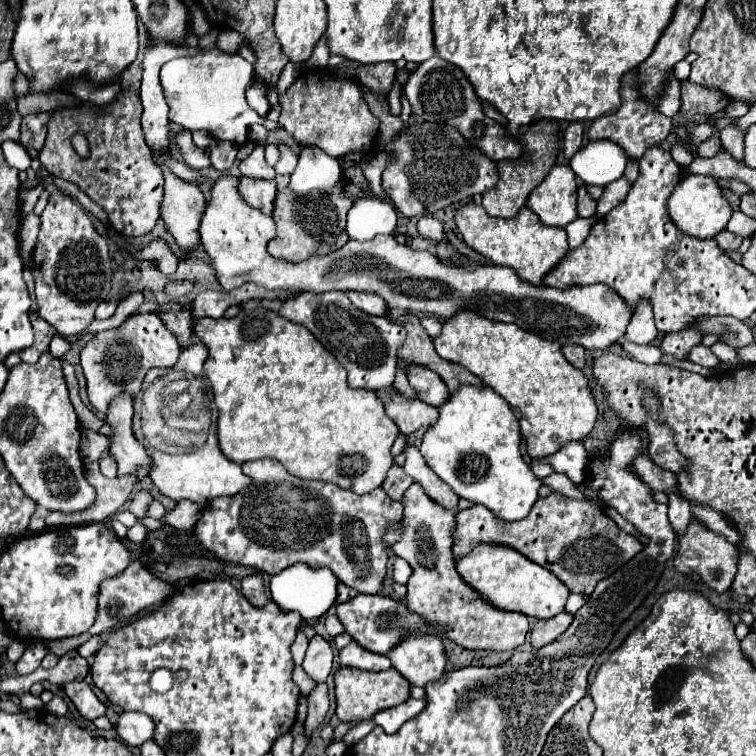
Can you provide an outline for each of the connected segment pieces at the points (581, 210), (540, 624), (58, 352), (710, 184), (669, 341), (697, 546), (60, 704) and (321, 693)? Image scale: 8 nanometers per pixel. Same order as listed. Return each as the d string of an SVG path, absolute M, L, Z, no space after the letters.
M586 185L578 187L578 217L594 217L596 213L596 201L588 197Z
M560 613L552 619L542 619L542 621L536 621L536 625L532 627L532 635L530 635L530 643L534 649L540 649L548 643L552 643L558 635L562 635L570 623L572 623L572 615L570 613Z
M56 335L56 337L52 339L52 343L50 343L50 353L52 353L54 357L62 359L64 353L68 353L68 351L70 351L70 343L68 343L64 337Z
M688 173L680 179L676 189L668 197L666 209L670 213L670 219L674 221L674 225L680 231L684 231L686 235L698 237L698 239L712 239L718 231L722 231L726 227L726 223L732 215L732 207L722 197L720 187L716 185L716 181L712 177L694 175L694 173Z
M684 329L684 331L678 331L678 333L668 333L664 339L662 339L662 353L668 353L668 355L674 355L678 359L686 359L686 355L690 353L690 349L694 345L698 345L702 341L702 333L696 331L696 329Z
M694 517L690 519L688 529L684 533L678 533L678 551L674 557L674 567L686 575L696 573L702 579L702 583L714 589L716 593L724 593L730 589L734 575L738 571L738 559L740 559L740 551L736 545L726 541L724 535L714 533L708 527L704 527Z
M54 695L54 697L50 699L50 703L46 705L46 709L48 709L52 715L58 715L58 717L66 715L66 711L68 711L68 707L66 707L64 699L62 699L62 697L58 697L58 695Z
M320 683L308 697L308 717L306 717L306 735L312 737L314 731L320 727L328 713L328 689L326 683Z

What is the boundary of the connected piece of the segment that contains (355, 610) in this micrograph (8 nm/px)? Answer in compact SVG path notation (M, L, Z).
M356 595L354 599L350 599L346 603L338 603L336 615L356 643L360 643L368 651L374 651L380 655L386 655L410 631L430 633L430 635L438 635L444 639L444 635L440 635L436 629L432 629L422 617L416 617L416 613L410 613L404 603L384 597L384 595Z

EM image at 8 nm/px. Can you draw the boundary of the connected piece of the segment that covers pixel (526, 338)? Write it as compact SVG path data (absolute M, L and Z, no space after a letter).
M458 311L442 323L442 331L432 339L434 349L446 361L464 365L492 387L518 413L520 435L532 459L542 459L558 451L566 441L582 441L596 423L596 405L588 389L588 379L570 365L554 341L544 341L516 323L500 323L472 311Z

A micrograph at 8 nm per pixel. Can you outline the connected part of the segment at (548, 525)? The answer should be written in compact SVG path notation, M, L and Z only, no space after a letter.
M552 493L546 499L538 499L528 517L520 521L500 521L490 509L484 509L482 505L458 511L456 521L458 525L452 547L454 561L472 553L472 549L480 543L506 545L554 573L572 593L582 595L590 595L598 581L606 579L610 573L638 555L634 553L634 537L624 533L606 513L598 509L598 505L570 499L562 493Z

